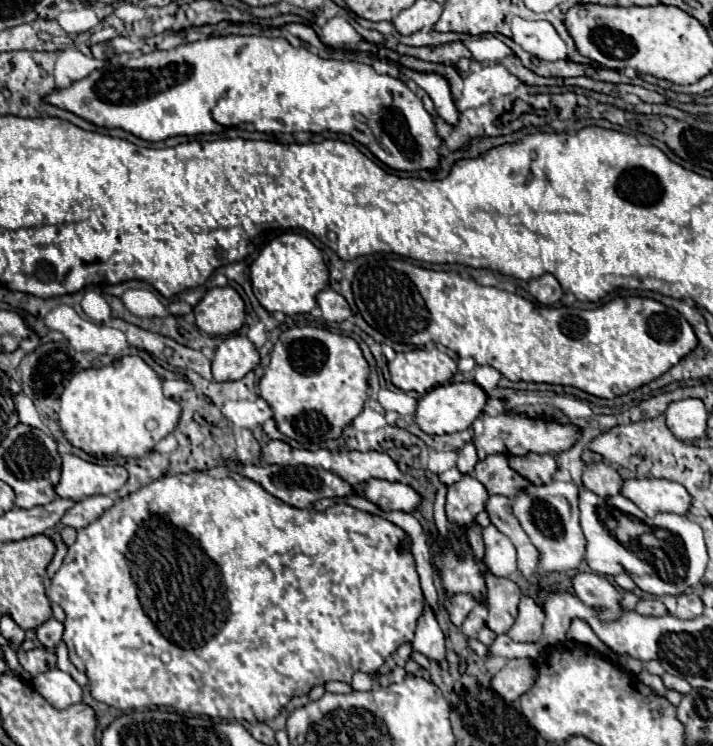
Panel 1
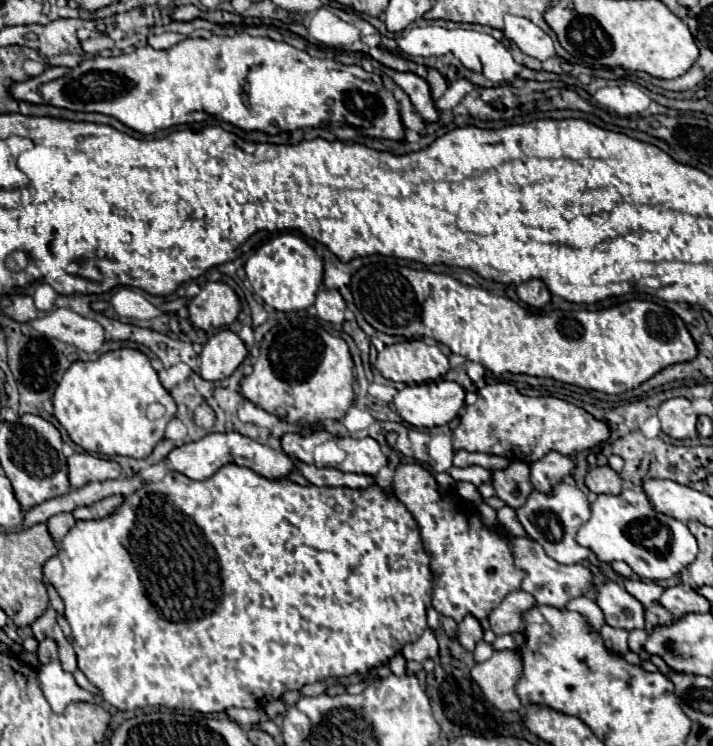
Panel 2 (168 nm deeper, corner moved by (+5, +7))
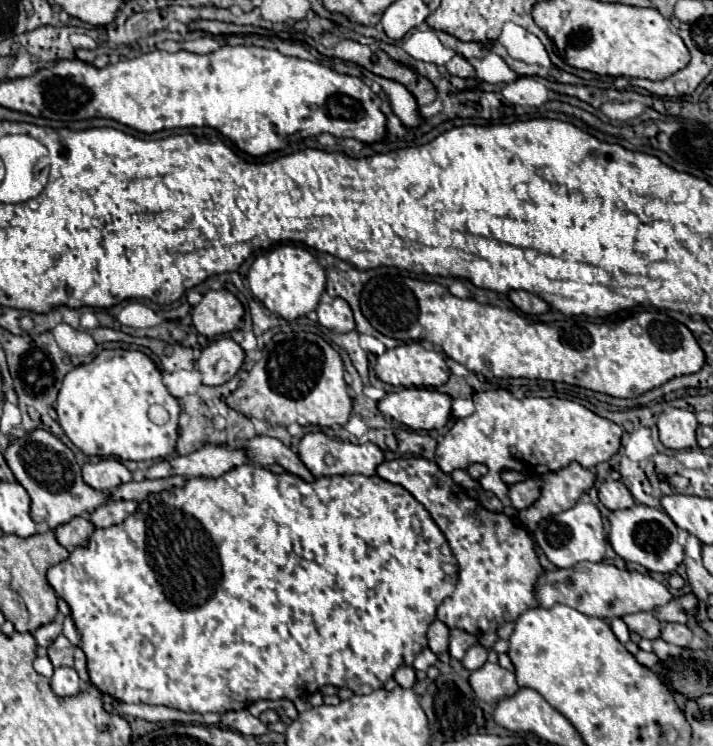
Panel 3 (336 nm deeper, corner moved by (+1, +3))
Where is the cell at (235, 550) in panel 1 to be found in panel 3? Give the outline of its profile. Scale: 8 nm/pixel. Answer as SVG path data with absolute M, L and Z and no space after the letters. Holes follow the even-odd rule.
M243 464L239 468L233 468L229 472L225 472L219 478L191 478L185 482L183 488L173 488L171 492L159 492L159 494L151 494L145 502L139 504L137 512L131 514L127 520L123 520L121 524L115 524L111 528L97 528L91 534L89 546L85 548L75 548L71 552L71 556L55 566L51 566L47 570L47 580L53 586L53 590L57 592L57 596L61 596L69 608L71 608L71 618L81 634L81 650L87 656L87 668L91 674L91 684L95 684L103 694L109 694L121 702L133 702L133 704L151 704L151 706L167 706L167 708L175 708L181 712L199 712L199 714L207 714L207 712L229 712L229 710L245 710L249 704L257 702L257 700L295 700L301 696L311 696L313 692L321 690L323 686L335 686L335 688L349 688L353 694L371 694L379 688L383 688L383 684L393 676L393 672L399 666L411 666L415 660L415 654L419 654L423 648L427 648L427 628L431 622L437 620L437 606L451 596L451 592L455 590L457 584L457 558L445 538L445 534L439 530L439 526L435 524L435 520L431 518L431 514L425 510L423 504L419 504L403 486L399 484L391 484L379 476L323 476L317 478L313 482L305 482L295 474L283 472L283 474L273 474L267 468L255 468L255 464Z

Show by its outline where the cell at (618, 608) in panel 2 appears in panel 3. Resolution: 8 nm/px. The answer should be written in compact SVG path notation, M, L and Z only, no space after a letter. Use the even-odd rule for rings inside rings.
M637 612L635 616L625 616L623 620L629 626L629 630L637 632L641 638L655 640L661 636L661 624L651 612Z

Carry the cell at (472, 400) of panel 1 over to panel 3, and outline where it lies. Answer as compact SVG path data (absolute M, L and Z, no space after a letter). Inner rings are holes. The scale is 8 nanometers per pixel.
M401 388L379 400L377 408L411 430L435 430L447 424L451 398L429 388Z

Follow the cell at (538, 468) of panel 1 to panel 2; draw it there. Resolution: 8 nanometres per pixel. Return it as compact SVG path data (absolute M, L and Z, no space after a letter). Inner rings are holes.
M549 452L531 464L531 484L535 490L551 492L553 484L563 480L563 476L567 476L573 468L575 464L569 456L563 456L559 452Z

